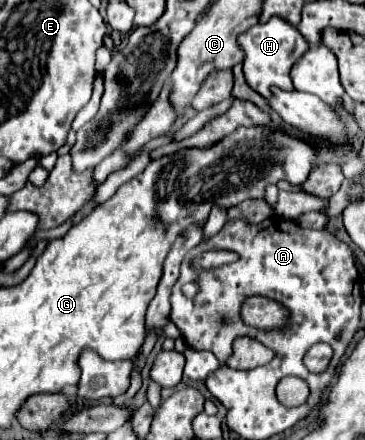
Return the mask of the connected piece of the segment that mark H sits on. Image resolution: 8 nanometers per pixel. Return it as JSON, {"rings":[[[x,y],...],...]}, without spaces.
{"rings":[[[273,16],[265,24],[255,24],[249,30],[245,30],[243,34],[239,34],[237,44],[245,52],[245,58],[243,58],[245,80],[255,92],[259,92],[261,96],[267,98],[271,86],[277,86],[283,90],[293,90],[289,70],[291,70],[293,62],[297,62],[297,58],[301,58],[301,54],[305,54],[305,50],[307,50],[307,42],[305,42],[305,38],[301,38],[301,34],[295,26],[291,26],[289,22],[285,22],[279,16]]]}

